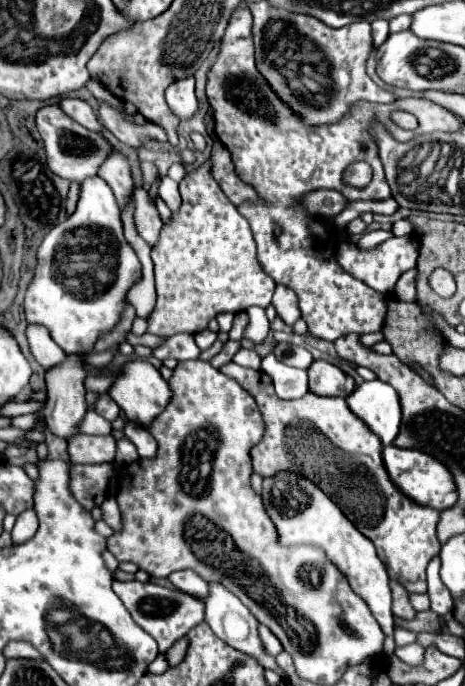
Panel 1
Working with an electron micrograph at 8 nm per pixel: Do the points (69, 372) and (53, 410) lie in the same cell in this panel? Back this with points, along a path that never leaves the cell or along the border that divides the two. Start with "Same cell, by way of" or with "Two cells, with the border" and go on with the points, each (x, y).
Same cell, by way of (62, 393)

